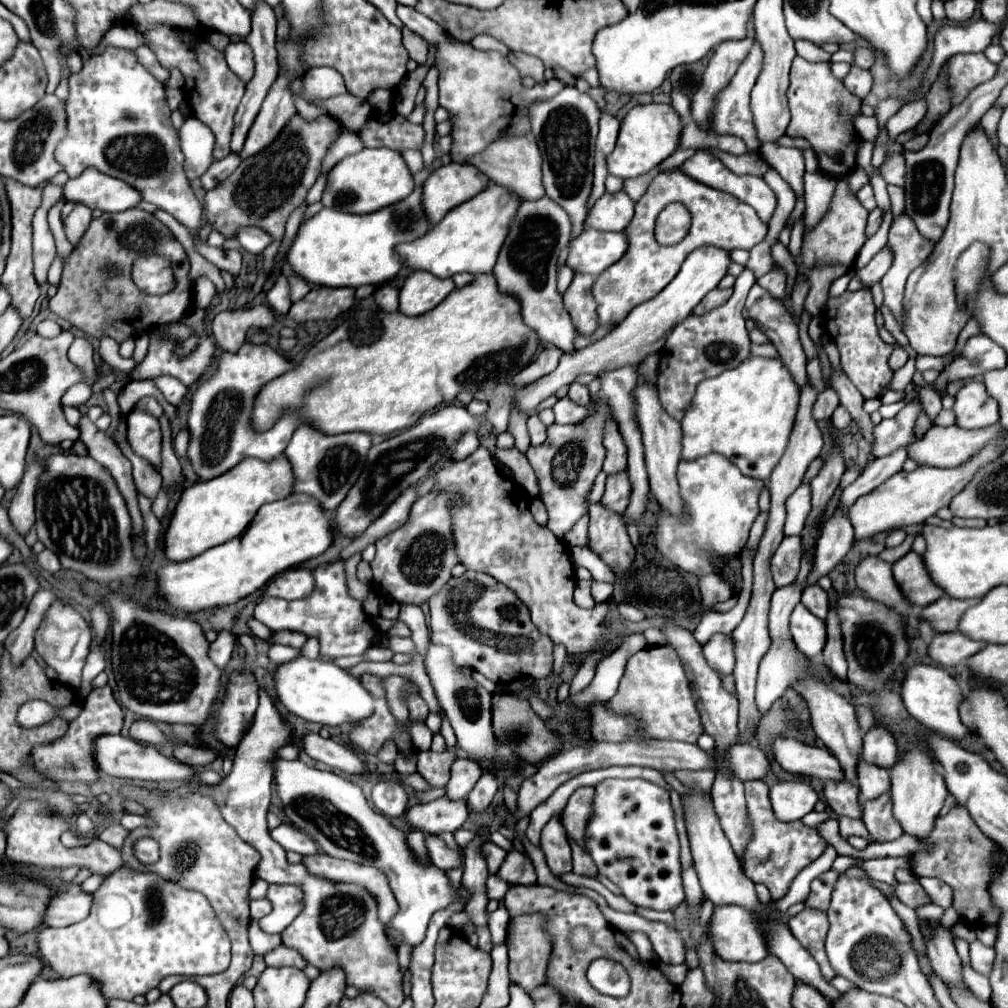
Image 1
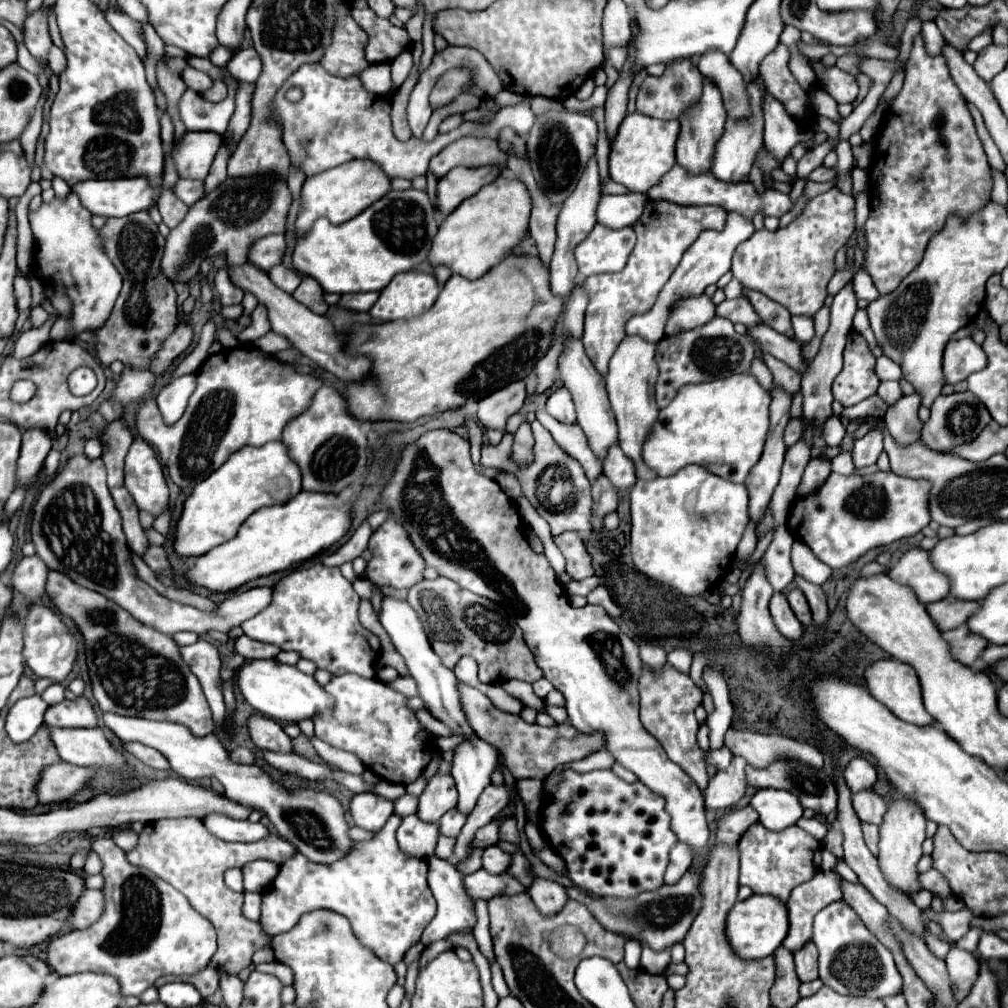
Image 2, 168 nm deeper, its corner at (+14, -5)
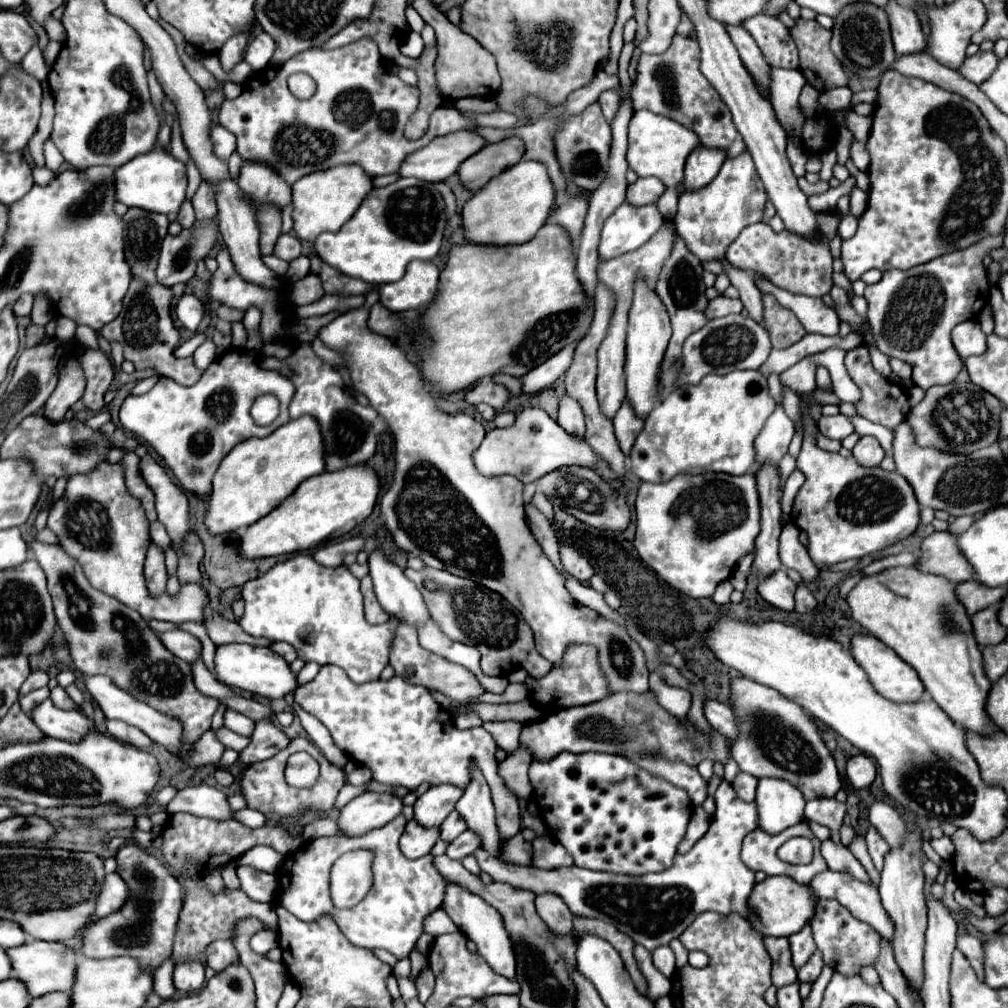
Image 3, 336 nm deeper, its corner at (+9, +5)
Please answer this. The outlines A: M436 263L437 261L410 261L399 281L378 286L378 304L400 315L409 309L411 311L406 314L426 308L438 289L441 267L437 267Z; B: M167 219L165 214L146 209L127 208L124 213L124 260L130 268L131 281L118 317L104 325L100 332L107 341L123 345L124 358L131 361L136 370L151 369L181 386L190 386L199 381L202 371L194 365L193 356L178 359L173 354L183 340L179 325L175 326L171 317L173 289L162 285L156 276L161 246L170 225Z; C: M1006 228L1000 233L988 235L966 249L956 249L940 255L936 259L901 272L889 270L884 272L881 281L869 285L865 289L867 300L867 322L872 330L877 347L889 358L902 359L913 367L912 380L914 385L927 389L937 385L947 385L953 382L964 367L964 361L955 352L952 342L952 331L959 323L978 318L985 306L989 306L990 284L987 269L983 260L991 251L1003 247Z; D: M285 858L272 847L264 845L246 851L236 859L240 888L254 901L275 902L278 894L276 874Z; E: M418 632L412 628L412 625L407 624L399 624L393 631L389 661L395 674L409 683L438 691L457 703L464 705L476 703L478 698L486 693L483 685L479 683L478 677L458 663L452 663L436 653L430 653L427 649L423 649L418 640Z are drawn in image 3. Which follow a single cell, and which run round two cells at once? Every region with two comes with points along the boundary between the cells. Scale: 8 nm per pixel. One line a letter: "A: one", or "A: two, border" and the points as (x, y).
A: one
B: one
C: one
D: two, border (236, 866), (247, 865), (275, 874)
E: one

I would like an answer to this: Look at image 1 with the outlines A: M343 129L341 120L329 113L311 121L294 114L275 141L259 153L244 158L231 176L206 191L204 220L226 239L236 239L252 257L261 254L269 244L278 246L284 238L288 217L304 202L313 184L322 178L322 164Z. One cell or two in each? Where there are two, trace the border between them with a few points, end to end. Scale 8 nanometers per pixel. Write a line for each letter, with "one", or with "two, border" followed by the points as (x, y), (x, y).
A: two, border (235, 238), (234, 234), (241, 226), (252, 225), (262, 229), (271, 238), (270, 244)

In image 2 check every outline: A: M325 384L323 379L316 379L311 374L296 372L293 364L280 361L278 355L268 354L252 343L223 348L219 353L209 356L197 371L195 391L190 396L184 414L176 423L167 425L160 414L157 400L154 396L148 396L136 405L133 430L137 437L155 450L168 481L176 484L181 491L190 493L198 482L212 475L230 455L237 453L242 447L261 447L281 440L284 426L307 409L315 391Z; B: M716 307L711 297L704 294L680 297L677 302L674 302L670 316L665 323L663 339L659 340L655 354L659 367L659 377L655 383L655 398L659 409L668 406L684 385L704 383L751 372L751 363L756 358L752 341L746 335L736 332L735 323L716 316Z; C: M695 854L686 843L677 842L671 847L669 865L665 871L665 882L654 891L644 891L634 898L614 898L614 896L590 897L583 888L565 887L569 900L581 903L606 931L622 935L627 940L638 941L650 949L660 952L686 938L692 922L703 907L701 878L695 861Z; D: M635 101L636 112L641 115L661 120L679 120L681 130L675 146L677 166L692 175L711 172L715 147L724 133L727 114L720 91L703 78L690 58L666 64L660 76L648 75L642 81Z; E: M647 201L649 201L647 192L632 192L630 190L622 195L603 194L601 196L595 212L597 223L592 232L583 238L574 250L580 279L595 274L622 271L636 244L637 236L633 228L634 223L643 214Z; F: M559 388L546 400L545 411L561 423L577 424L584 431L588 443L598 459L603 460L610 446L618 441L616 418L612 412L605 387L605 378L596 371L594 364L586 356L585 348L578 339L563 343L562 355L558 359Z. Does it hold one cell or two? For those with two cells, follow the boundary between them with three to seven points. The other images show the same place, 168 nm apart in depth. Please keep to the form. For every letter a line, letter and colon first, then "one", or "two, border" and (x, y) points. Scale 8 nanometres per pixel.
A: one
B: two, border (716, 316), (700, 326), (664, 336)
C: two, border (693, 861), (676, 882), (672, 884), (664, 882)
D: two, border (705, 80), (699, 100), (679, 119)
E: two, border (597, 222), (612, 228), (632, 226)
F: two, border (560, 385), (570, 394), (574, 404), (577, 423)

